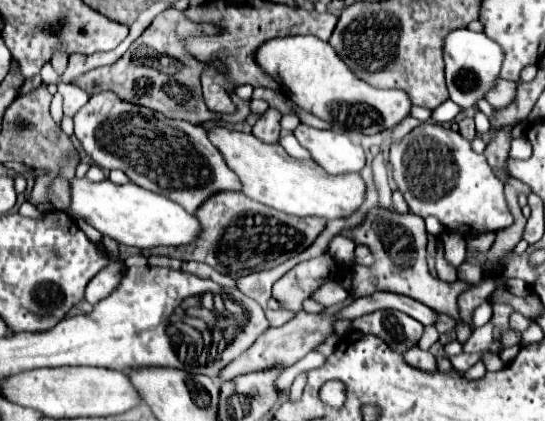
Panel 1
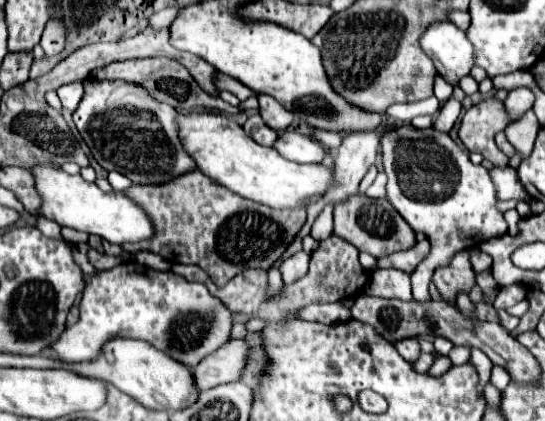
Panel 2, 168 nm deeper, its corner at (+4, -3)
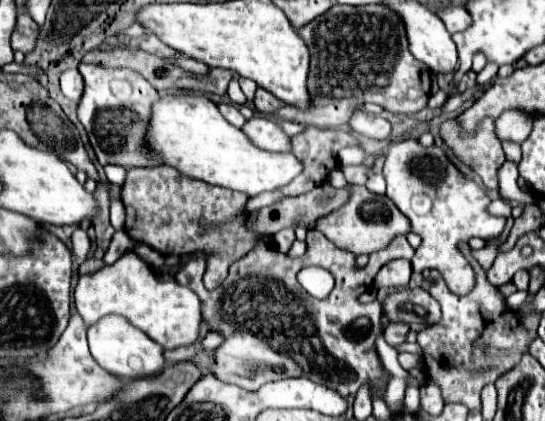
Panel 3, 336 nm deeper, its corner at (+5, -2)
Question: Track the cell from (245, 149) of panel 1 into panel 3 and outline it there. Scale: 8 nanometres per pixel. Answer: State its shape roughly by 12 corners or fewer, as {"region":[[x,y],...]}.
{"region":[[162,96],[146,140],[182,174],[248,196],[302,174],[206,96]]}

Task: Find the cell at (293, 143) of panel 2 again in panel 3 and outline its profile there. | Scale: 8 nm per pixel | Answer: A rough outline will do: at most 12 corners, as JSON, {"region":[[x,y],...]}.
{"region":[[250,118],[242,132],[262,150],[292,152],[290,136],[264,118]]}

